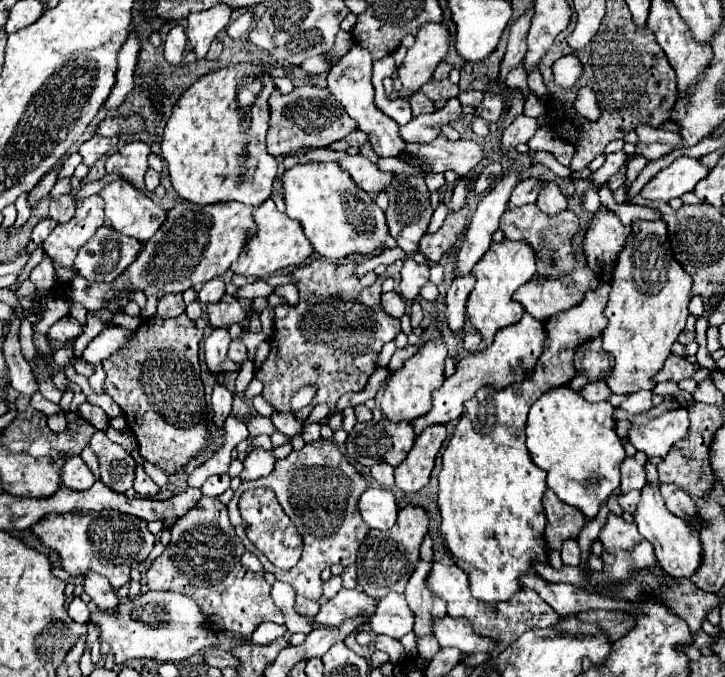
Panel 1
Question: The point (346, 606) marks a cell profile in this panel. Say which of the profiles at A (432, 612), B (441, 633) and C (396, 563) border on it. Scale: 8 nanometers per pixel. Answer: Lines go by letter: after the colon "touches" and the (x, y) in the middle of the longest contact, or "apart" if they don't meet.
A: apart
B: apart
C: touches (366, 594)

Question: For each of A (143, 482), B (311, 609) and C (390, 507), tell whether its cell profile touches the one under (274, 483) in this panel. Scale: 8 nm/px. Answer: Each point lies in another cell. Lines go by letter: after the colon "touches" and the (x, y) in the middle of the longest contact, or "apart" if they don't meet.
A: apart
B: touches (306, 597)
C: touches (359, 509)

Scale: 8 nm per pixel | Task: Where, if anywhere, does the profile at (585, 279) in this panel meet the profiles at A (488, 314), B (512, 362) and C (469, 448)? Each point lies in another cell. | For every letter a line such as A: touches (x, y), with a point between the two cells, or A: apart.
A: touches (518, 288)
B: touches (534, 317)
C: touches (573, 305)

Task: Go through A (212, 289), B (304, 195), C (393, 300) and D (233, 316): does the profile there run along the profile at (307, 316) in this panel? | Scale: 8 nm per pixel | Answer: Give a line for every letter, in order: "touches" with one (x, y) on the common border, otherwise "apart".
A: apart
B: touches (330, 260)
C: touches (384, 309)
D: apart

